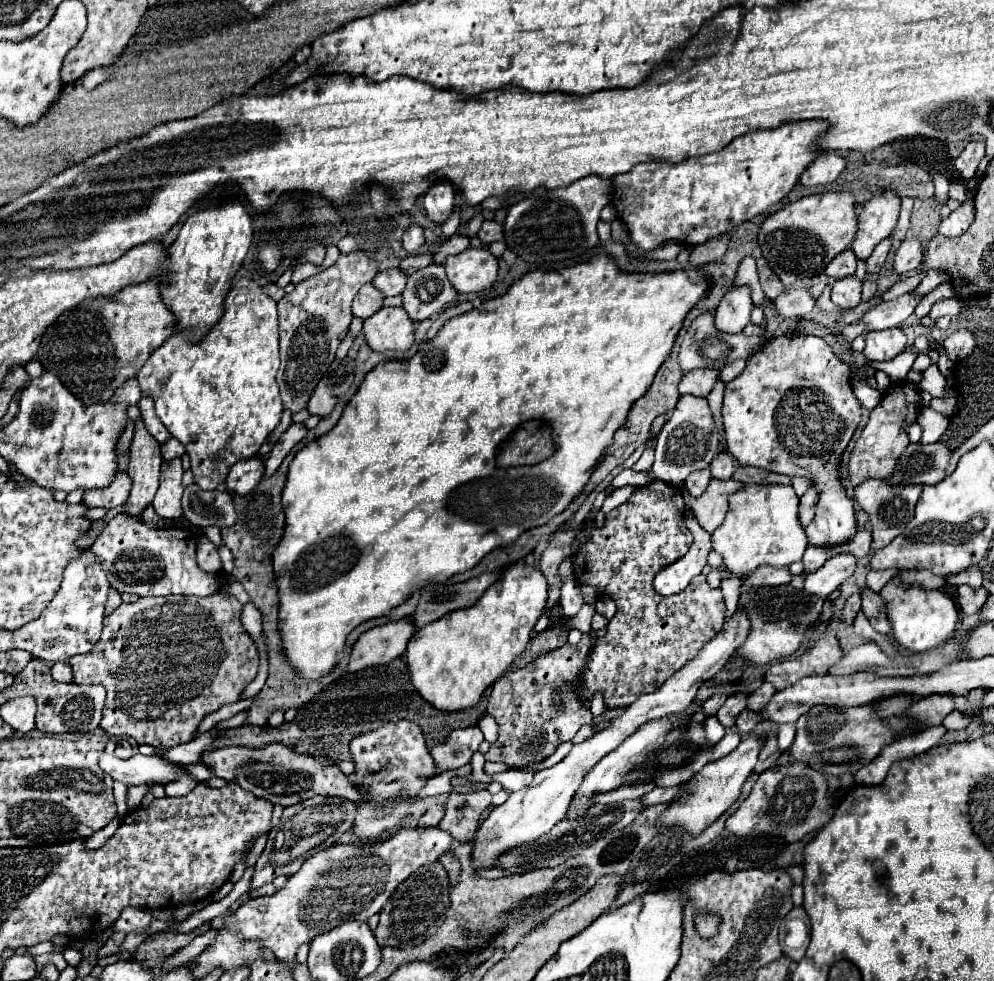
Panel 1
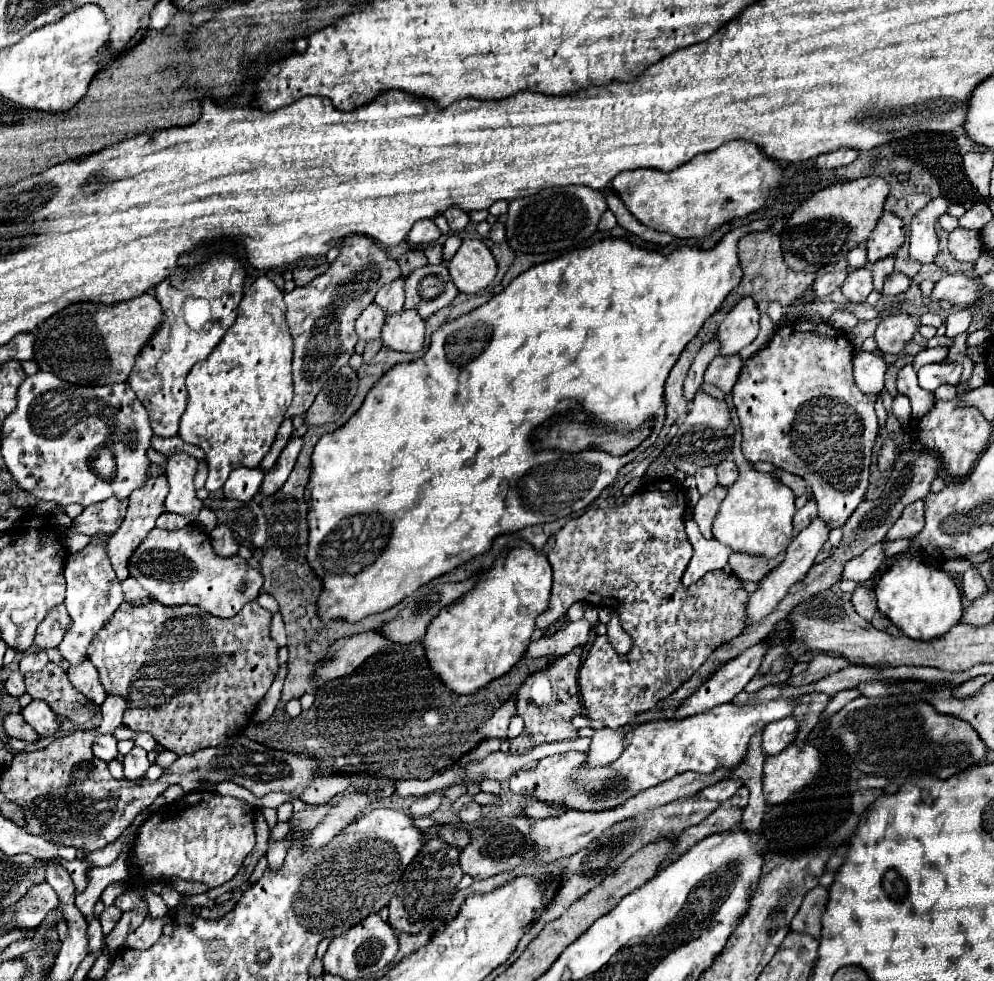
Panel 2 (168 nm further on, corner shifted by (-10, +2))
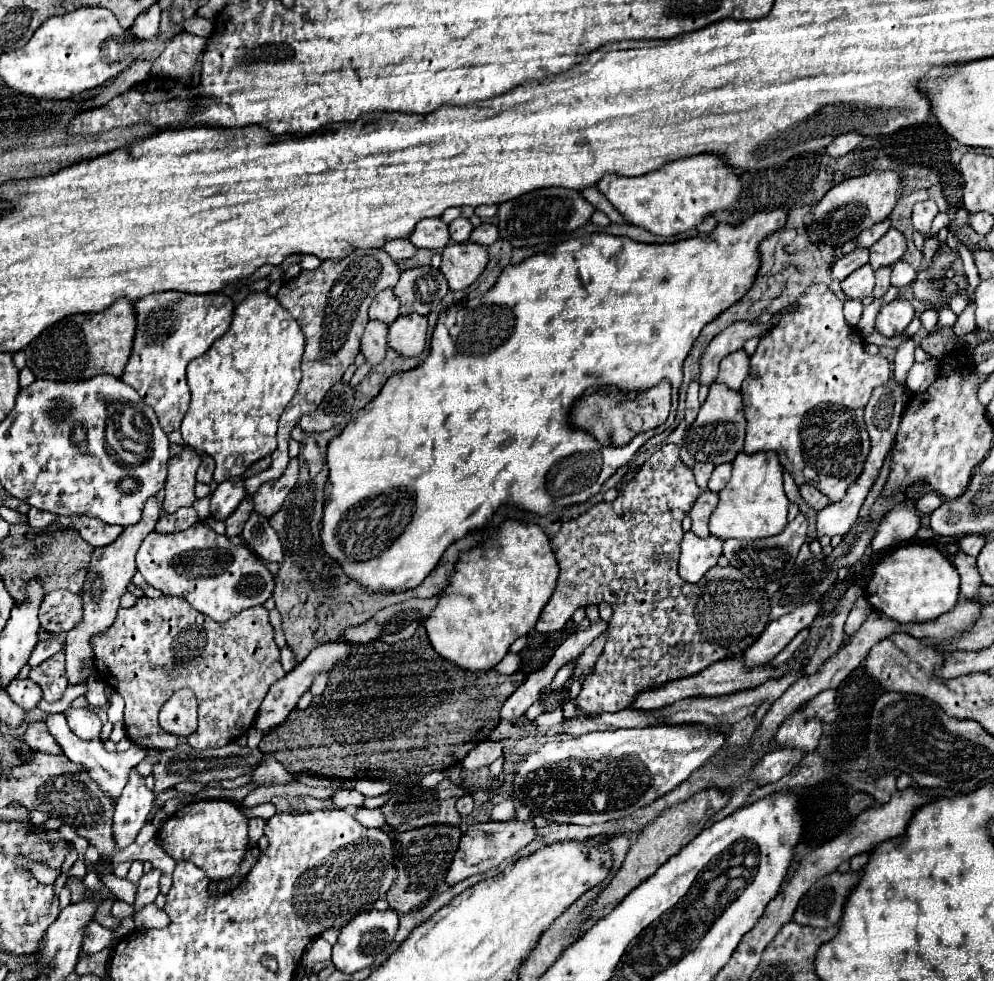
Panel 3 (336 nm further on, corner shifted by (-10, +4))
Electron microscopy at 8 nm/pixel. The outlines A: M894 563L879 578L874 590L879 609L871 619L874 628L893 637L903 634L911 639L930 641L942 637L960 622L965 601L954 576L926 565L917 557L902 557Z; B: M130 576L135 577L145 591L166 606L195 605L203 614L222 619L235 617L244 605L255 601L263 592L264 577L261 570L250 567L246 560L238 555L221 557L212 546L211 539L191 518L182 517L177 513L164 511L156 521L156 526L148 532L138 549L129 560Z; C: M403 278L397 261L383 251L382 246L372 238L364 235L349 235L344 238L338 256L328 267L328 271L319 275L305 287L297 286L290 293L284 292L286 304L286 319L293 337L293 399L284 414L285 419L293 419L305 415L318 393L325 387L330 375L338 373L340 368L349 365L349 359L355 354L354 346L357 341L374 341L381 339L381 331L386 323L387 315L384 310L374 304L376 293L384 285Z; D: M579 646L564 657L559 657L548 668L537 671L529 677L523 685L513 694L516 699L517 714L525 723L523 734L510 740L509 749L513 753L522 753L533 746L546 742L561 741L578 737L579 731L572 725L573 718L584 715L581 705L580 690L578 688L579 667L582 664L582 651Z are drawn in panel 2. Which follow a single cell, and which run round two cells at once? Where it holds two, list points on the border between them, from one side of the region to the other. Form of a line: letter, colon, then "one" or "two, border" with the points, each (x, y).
A: two, border (879, 611), (890, 621), (901, 633)
B: two, border (191, 523), (179, 529), (165, 529), (155, 526)
C: two, border (373, 302), (354, 322), (354, 329), (359, 339)
D: one

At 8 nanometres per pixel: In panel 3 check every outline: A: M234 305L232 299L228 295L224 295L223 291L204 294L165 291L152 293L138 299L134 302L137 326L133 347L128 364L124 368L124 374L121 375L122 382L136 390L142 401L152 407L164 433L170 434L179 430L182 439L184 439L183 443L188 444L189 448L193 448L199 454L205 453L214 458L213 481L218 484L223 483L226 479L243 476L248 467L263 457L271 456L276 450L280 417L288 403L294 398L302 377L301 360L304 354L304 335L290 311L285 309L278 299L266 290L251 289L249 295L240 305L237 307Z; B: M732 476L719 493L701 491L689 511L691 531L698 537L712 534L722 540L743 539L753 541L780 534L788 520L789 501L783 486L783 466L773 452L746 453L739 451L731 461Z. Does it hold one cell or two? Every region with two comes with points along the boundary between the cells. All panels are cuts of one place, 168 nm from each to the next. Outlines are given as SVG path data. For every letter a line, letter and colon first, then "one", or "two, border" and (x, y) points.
A: two, border (235, 307), (225, 332), (186, 366), (190, 400), (179, 429)
B: two, border (719, 493), (718, 502), (708, 519), (710, 533)

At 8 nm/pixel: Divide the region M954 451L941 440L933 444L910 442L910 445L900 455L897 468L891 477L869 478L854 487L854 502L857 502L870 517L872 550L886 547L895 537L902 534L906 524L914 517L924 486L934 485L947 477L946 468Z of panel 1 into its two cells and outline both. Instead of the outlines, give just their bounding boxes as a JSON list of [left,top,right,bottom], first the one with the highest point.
[[888,440,954,485],[854,478,923,550]]

